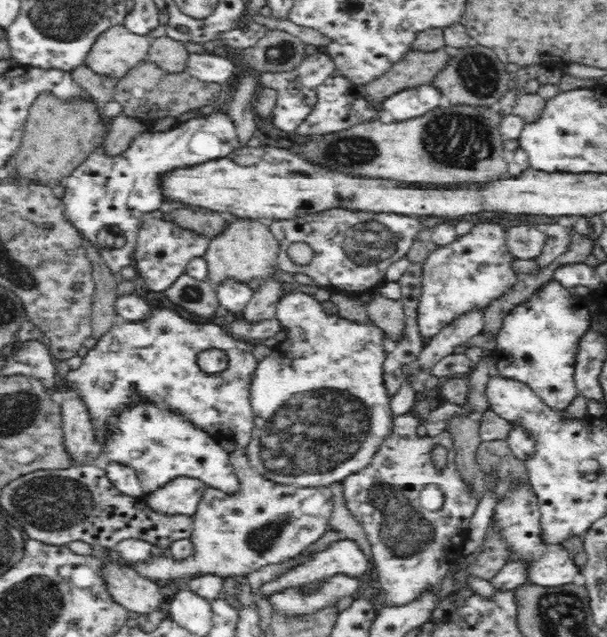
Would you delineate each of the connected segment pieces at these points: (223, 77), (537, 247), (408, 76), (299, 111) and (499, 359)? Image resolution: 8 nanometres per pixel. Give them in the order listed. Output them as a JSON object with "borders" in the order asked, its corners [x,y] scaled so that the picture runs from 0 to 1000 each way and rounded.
{"borders":[[[[333,82],[315,83],[308,111],[329,126],[367,130],[384,122],[386,105],[384,97],[366,85]]],[[[848,350],[835,367],[835,381],[842,397],[857,408],[885,408],[898,396],[904,369],[895,355],[870,355],[862,350]]],[[[735,74],[715,82],[680,78],[626,122],[605,132],[601,143],[606,154],[628,160],[656,143],[703,130],[712,132],[722,116],[735,107],[741,93]]],[[[522,82],[507,86],[502,93],[478,113],[437,113],[430,115],[428,130],[435,137],[456,141],[456,162],[448,176],[453,198],[473,209],[488,210],[496,195],[509,185],[524,163],[522,138],[540,121],[547,121],[552,108],[547,93],[534,82]]],[[[913,436],[890,449],[873,468],[862,469],[829,499],[829,513],[814,551],[820,587],[834,595],[868,603],[900,636],[931,644],[952,622],[944,592],[947,557],[956,534],[970,518],[970,474],[972,469],[942,462],[934,449]]]]}

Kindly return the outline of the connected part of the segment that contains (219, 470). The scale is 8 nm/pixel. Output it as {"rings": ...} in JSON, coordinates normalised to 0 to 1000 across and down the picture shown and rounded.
{"rings":[[[219,619],[216,628],[204,639],[185,647],[175,656],[175,666],[168,669],[166,711],[183,725],[217,735],[227,744],[227,752],[239,776],[257,769],[267,760],[273,760],[273,757],[280,757],[283,750],[293,747],[328,750],[344,766],[357,766],[376,776],[392,772],[395,763],[392,746],[389,746],[389,739],[379,727],[379,711],[369,706],[357,688],[316,662],[311,650],[298,647],[298,644],[280,642],[267,633],[254,633],[254,630],[231,623],[231,620]]]}

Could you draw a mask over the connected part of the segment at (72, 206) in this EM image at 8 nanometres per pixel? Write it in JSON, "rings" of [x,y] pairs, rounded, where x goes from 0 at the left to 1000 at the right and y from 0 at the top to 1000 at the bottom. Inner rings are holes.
{"rings":[[[364,173],[300,192],[273,207],[227,214],[213,235],[191,248],[175,246],[168,234],[158,235],[104,283],[109,301],[100,316],[109,325],[109,339],[161,391],[181,432],[196,436],[196,427],[222,408],[227,366],[237,341],[260,331],[269,319],[267,303],[260,297],[260,276],[290,261],[316,261],[374,246],[392,228],[390,217],[384,185]],[[175,358],[191,358],[208,380],[198,389],[171,389],[161,380],[161,367]]]}

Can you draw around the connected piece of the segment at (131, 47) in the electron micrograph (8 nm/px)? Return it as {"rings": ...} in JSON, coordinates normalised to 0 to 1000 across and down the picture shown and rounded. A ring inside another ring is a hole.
{"rings":[[[208,39],[186,41],[153,69],[140,100],[155,113],[198,126],[245,86],[250,60],[214,50]]]}

